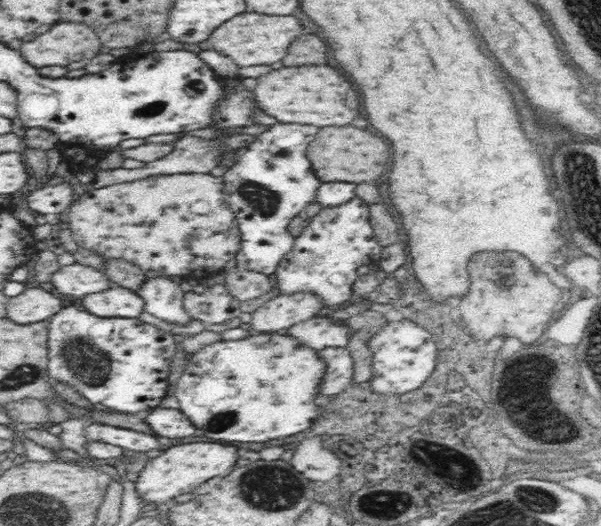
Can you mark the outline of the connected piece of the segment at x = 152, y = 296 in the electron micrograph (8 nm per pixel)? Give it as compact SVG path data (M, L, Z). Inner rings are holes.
M146 277L140 283L137 294L144 300L145 311L169 323L185 325L191 321L186 314L182 299L186 291L182 291L176 281L170 277Z

